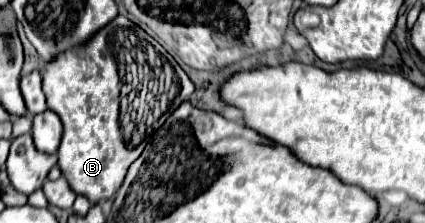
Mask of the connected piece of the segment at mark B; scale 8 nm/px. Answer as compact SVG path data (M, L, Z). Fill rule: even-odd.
M104 26L84 44L78 44L72 50L56 54L54 60L42 66L42 86L48 108L56 112L64 124L64 136L58 148L58 166L62 170L62 176L68 180L70 188L76 194L84 194L92 204L104 198L112 198L114 192L122 186L130 164L142 154L142 148L128 148L122 138L122 126L118 120L122 80L118 74L116 58L112 58L112 50L108 50L108 34L110 34L108 28L110 26Z

